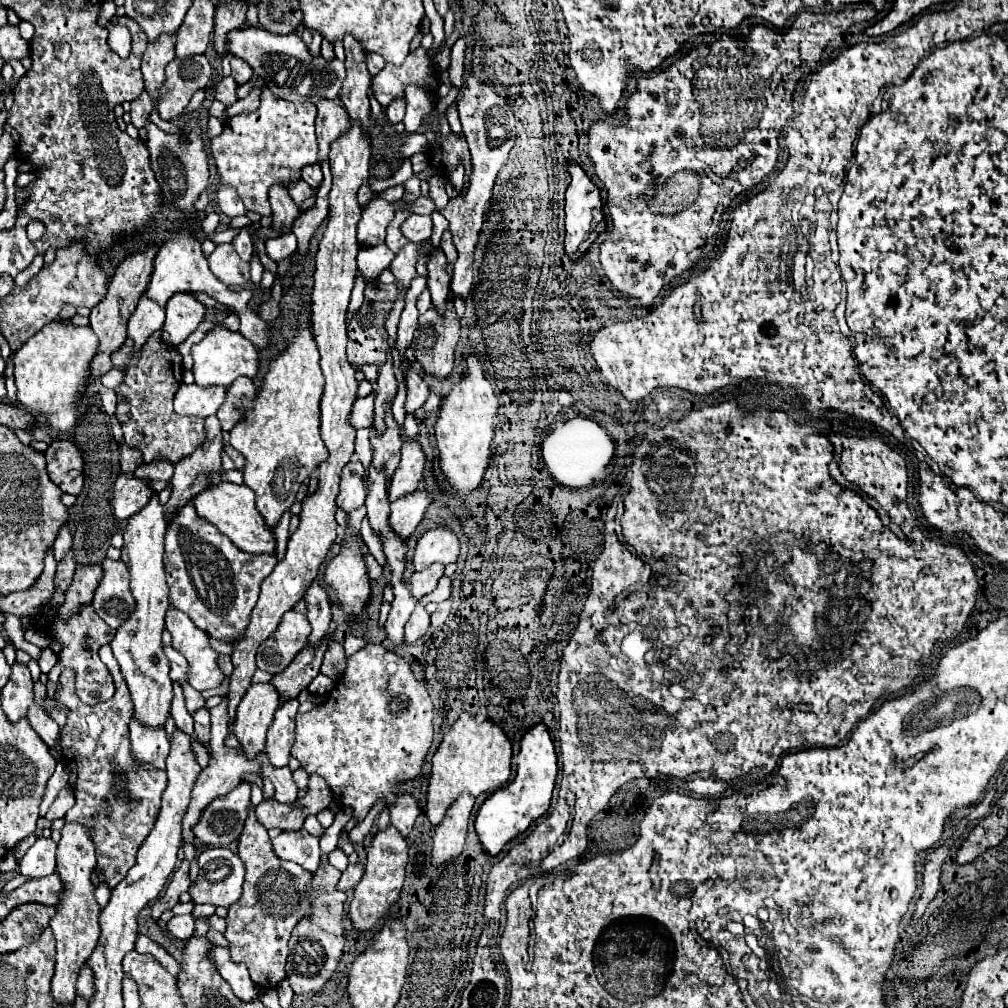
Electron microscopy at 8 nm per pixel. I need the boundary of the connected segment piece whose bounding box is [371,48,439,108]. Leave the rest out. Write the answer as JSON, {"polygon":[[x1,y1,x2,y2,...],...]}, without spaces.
{"polygon":[[417,48,407,54,401,66,385,64,385,68,373,76,371,88,373,96,385,108,395,98,405,98,407,84,415,84,423,88,429,94,429,98,437,98,437,84,433,80,439,80,435,64,427,50]]}

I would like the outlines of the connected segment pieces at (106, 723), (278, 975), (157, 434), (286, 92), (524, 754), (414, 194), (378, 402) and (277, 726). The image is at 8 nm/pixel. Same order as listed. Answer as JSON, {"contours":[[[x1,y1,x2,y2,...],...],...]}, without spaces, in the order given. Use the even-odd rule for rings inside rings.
{"contours":[[[103,646,103,662,115,672,117,692,107,702,87,706,75,698,73,674,71,670,61,672,61,688,57,700,69,708,67,724,61,730,63,740,63,762,69,770,69,786,75,794,75,806,67,812,65,820,83,822,93,828,93,838,97,846,97,866,103,870,109,888,115,888,135,864,135,854,155,818,159,814,161,796,167,788,167,776,159,770,131,770,131,750,129,750,129,722,131,722,131,698,127,694,127,684,119,674,119,664,111,654,109,646],[87,716,95,716,99,724,87,722],[127,806,127,816,113,816,119,808]],[[253,806,249,808,245,828,239,836,239,858,245,864,243,894,239,902,229,908,225,918,225,938,229,942,231,960,243,962,249,968,251,980,261,990,267,990,285,980,285,960,289,952,287,942,297,922,311,914,307,886,311,884,313,874,295,862,281,860,273,852,267,828,257,820]],[[155,332,143,346,141,352,133,354,131,342,123,344,123,350,115,354,115,366,127,366,125,380,115,388,117,394,117,418,123,426,125,444,139,446,143,450,143,460,169,460,177,464,181,458,193,454,203,444,203,418,179,416,173,410,175,390,181,386,183,362,181,354,173,346,163,346,159,334]],[[243,26,243,28,235,28,227,34,225,40,227,46,227,54,229,56,237,56,243,58,253,72,265,80,265,84,275,86,275,92,279,98,285,98,289,102,317,102,319,98,337,98,341,84,345,80,345,76,335,74,333,66,329,62,325,62,323,58,311,58,307,46,301,42,301,38,291,32,291,34,273,34,267,32,263,28,253,28,253,26],[309,78,311,88,307,94,301,94,299,84]],[[535,724,521,736,521,750,517,754,517,772,513,782,505,784,503,790,499,788,493,792,479,808,475,818,475,830,489,854,499,854,503,846,513,840,515,836,523,834,539,816,543,816,549,808,551,794,555,788,557,778,557,754,547,732,545,724]],[[413,174,403,186,405,186,405,202,411,202,411,200,415,200,415,198,419,198,421,196,421,192,419,192,419,178,417,178,417,174]],[[387,354,387,362,379,368,379,378,377,378,377,390,375,390,375,428,383,432,383,418,385,418,385,410,383,410,383,402,393,400,397,392,397,380,393,374,393,358,391,354]],[[291,698,285,700,277,712,275,720,267,732,267,756,275,766,289,764,291,754,291,742,295,740,295,714,299,708,299,700]]]}

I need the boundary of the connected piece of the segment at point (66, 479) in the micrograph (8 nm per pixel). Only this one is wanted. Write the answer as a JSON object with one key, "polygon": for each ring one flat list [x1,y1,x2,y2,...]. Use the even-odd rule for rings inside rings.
{"polygon":[[55,440,49,444,49,448,45,452,45,460,47,460,49,478,63,492,77,496,83,486,83,476,81,474,75,478,69,476,71,470,79,470,79,472,83,470,83,458,81,458,81,452,77,450,77,446,67,440]]}

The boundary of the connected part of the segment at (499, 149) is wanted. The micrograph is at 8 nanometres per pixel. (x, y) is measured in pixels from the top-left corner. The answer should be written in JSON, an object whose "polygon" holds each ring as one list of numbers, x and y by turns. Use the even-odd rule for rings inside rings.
{"polygon":[[471,74,465,76,465,90,459,100,459,118,463,126,463,134,467,138,469,150,471,150,471,162,473,162,473,174,469,178,469,188,465,196,457,196,449,200,447,208,441,212,447,222,449,230,453,234,453,242,457,246,459,258,453,264,453,278,451,278,451,290,457,298,467,298,467,294,473,288,473,250,481,232,483,214,491,200,491,190,495,184,495,178,499,174,499,168,507,160,507,154,515,142,515,116,511,106,495,94,489,86,483,86,479,80,475,80]]}

